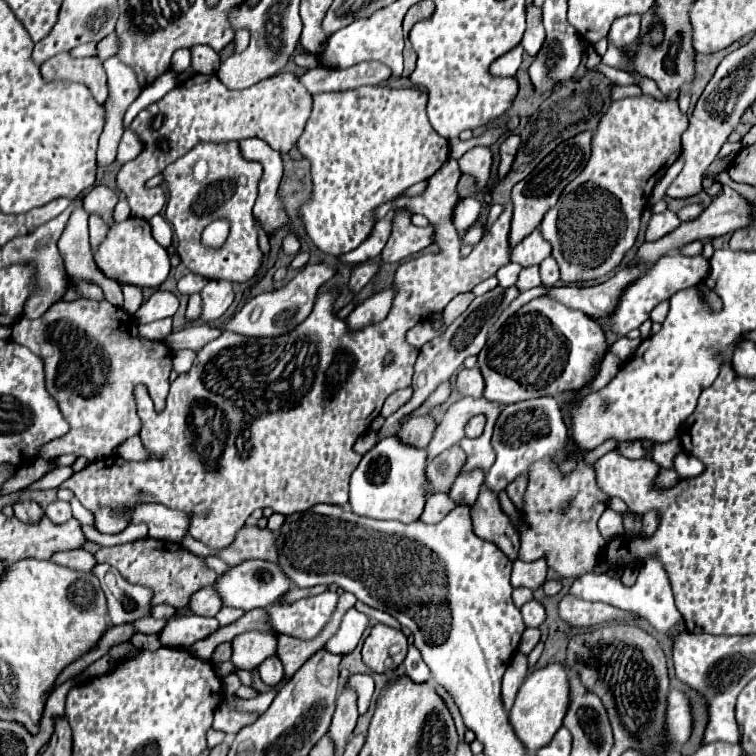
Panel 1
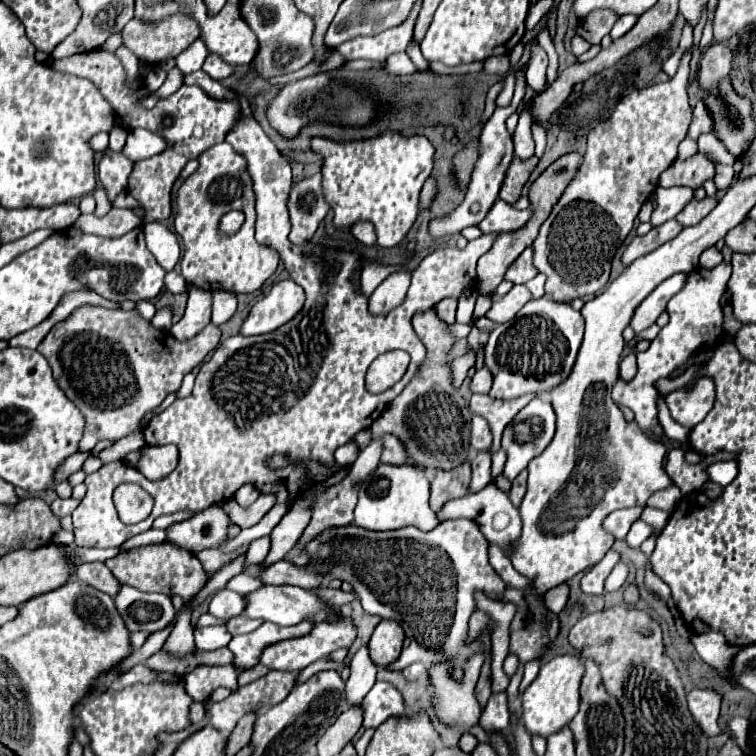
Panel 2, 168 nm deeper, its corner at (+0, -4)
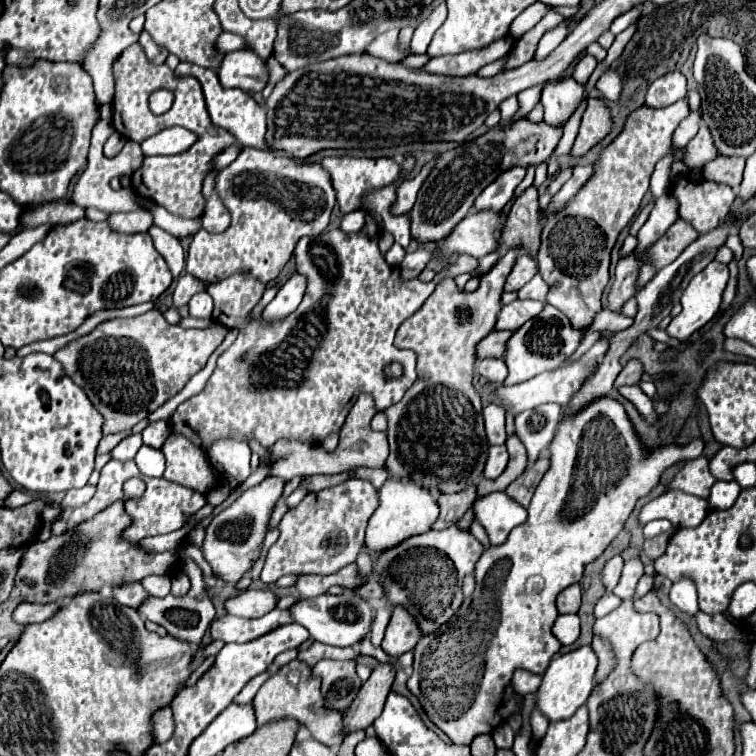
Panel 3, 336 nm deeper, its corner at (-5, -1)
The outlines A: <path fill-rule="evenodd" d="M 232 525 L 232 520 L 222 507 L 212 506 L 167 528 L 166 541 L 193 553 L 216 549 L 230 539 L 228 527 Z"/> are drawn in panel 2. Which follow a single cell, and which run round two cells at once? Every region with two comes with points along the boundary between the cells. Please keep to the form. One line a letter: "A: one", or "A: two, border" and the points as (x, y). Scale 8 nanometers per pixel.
A: one

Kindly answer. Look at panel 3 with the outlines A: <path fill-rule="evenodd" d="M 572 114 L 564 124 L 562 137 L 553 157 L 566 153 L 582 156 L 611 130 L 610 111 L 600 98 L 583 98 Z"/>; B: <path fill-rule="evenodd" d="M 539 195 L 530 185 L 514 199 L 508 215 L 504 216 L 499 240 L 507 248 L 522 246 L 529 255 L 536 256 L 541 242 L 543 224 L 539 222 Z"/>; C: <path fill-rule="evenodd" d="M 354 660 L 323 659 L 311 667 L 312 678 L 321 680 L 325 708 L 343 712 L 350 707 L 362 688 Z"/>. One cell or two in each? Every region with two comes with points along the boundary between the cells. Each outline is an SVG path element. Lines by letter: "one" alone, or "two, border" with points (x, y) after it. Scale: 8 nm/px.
A: two, border (587, 98), (587, 105), (581, 115), (577, 135), (569, 152)
B: one
C: one

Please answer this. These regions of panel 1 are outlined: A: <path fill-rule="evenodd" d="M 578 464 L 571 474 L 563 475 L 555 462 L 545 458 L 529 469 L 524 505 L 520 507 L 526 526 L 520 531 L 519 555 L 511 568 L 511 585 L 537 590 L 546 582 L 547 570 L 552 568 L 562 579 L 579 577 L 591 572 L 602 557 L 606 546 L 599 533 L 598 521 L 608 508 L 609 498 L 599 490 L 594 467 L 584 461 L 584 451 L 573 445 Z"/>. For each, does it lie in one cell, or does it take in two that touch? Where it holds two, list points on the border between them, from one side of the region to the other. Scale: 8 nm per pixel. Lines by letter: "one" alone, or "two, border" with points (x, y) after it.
A: two, border (517, 558), (531, 561), (538, 557), (544, 557), (548, 567)

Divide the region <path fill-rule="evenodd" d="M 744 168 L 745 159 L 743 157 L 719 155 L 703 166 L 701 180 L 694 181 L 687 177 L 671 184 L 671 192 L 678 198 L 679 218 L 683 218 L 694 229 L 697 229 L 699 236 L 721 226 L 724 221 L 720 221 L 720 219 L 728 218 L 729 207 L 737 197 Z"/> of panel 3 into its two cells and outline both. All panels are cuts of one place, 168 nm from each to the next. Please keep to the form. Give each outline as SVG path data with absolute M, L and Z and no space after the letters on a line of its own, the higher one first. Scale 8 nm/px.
M719 155L716 159L708 161L701 169L701 173L706 180L728 185L738 191L744 168L743 157Z
M687 177L671 184L671 192L678 198L679 218L690 223L702 236L721 226L724 221L720 219L728 218L729 207L738 191L703 177L699 181Z

